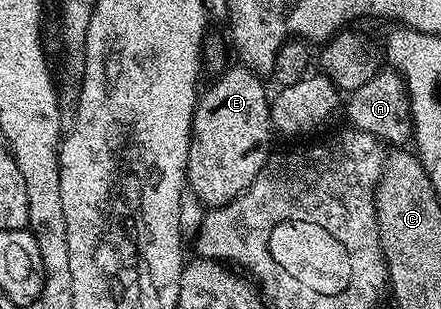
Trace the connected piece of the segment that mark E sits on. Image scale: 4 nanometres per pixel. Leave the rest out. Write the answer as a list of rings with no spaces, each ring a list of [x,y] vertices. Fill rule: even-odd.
[[[244,64],[220,71],[209,87],[200,91],[193,110],[193,136],[185,180],[196,201],[205,208],[235,200],[259,176],[268,160],[275,131],[270,114],[271,94],[265,91],[262,75]]]

